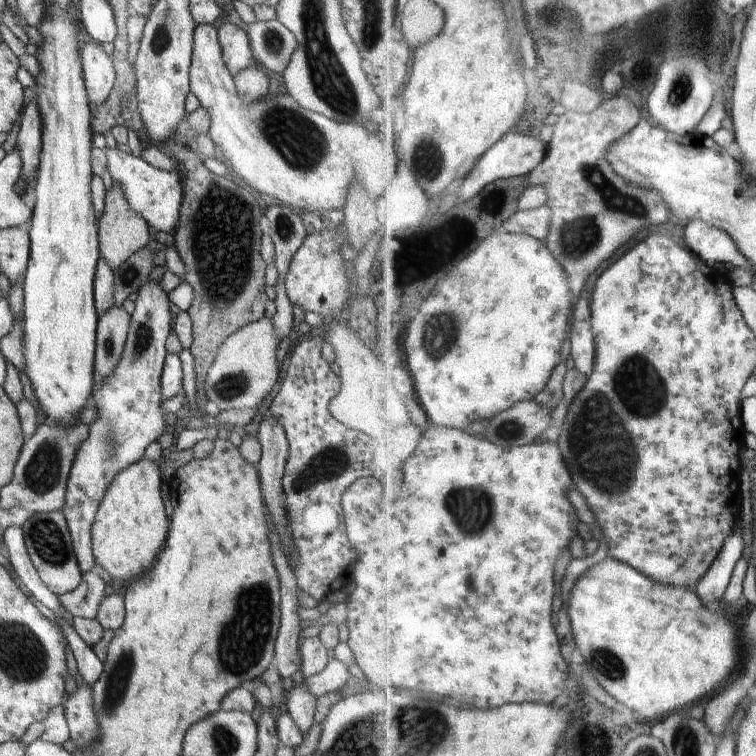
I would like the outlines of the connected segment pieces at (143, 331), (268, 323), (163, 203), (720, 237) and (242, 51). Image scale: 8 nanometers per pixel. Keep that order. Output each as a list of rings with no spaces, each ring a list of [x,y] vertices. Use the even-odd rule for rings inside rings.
[[[149,279],[137,293],[122,358],[114,374],[103,378],[101,386],[95,385],[92,390],[98,416],[88,425],[88,438],[80,444],[68,476],[62,514],[66,518],[82,576],[92,572],[97,565],[92,552],[91,524],[106,494],[108,483],[116,478],[118,472],[142,460],[146,448],[152,442],[157,442],[166,428],[167,413],[162,408],[161,372],[168,353],[166,340],[173,330],[172,313],[169,310],[170,294],[160,288],[160,283],[150,282]]]
[[[262,317],[252,324],[243,326],[235,334],[230,334],[216,350],[214,362],[206,374],[206,400],[216,404],[221,411],[246,410],[259,406],[266,394],[272,392],[280,374],[276,362],[278,343],[271,318]]]
[[[106,147],[107,168],[112,176],[113,184],[120,184],[124,198],[136,214],[140,214],[148,223],[160,232],[170,232],[176,228],[179,220],[180,206],[182,202],[182,182],[180,176],[174,171],[158,169],[142,157],[130,155],[118,148]]]
[[[694,220],[685,226],[684,244],[710,266],[716,261],[746,270],[752,268],[753,262],[740,252],[736,240],[726,230],[720,230],[706,220]]]
[[[237,20],[226,23],[217,30],[217,37],[222,47],[222,60],[232,78],[252,64],[252,50],[247,32],[240,28]]]

